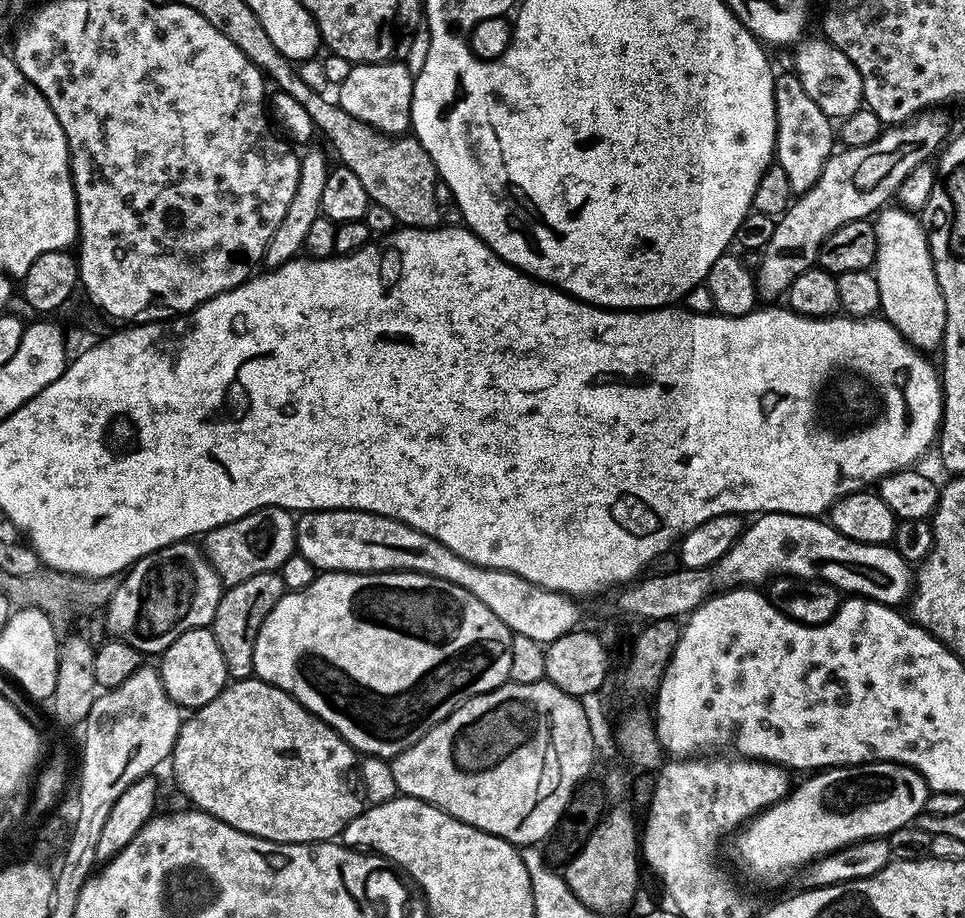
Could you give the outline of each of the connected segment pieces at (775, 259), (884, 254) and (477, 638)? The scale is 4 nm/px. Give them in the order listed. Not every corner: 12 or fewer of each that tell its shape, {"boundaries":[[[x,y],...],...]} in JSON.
{"boundaries":[[[936,110],[829,158],[754,272],[779,301],[838,226],[867,220],[941,151]],[[919,215],[875,217],[880,312],[925,354],[946,302]],[[421,572],[285,591],[254,673],[391,758],[509,683],[513,635]]]}

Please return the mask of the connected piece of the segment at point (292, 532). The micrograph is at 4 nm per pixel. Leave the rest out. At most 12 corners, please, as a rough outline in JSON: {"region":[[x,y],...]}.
{"region":[[259,508],[204,533],[221,585],[275,572],[296,552],[297,517]]}

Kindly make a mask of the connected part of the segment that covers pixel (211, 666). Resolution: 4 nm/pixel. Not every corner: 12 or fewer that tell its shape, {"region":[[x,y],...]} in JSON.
{"region":[[211,627],[182,634],[159,657],[162,686],[184,710],[229,683]]}

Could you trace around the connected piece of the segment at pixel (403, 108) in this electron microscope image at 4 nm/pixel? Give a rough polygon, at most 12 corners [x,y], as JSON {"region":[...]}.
{"region":[[353,63],[338,85],[346,114],[388,136],[412,126],[413,69]]}

